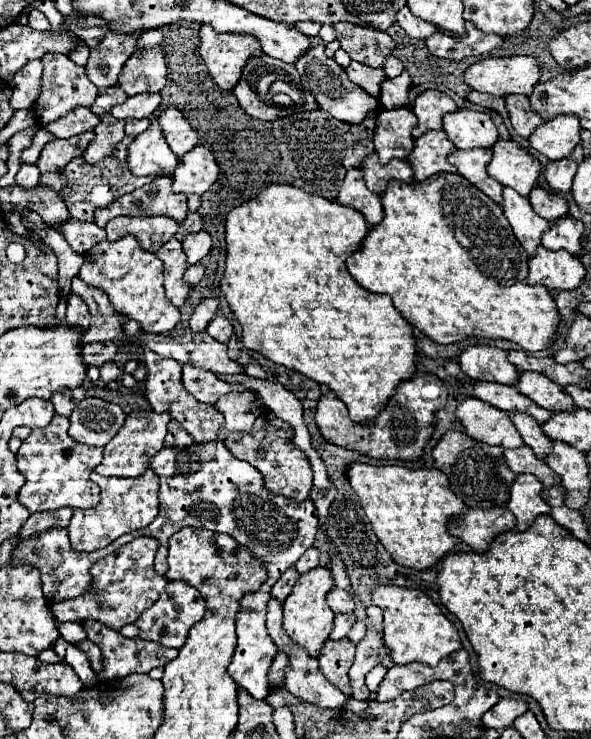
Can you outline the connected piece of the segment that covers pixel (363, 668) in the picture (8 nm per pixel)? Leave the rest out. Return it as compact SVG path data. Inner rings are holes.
M368 606L366 636L356 644L355 658L350 667L352 698L366 700L370 696L364 676L378 664L378 650L383 645L383 612L378 606Z

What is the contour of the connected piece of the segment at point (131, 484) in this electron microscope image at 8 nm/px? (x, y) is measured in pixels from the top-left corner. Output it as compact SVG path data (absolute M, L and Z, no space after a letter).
M150 468L136 478L100 476L92 472L90 480L100 486L102 500L96 508L74 510L70 524L68 524L68 536L70 536L70 544L74 550L92 552L98 548L106 548L118 536L146 528L148 524L154 522L158 514L158 476Z

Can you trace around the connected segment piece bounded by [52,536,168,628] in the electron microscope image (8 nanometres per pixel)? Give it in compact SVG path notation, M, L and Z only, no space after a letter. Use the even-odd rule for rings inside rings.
M136 538L130 544L118 548L110 556L102 558L92 566L94 576L94 590L90 594L84 594L74 600L52 604L52 614L60 620L72 620L72 622L86 622L86 620L100 620L110 628L122 628L126 624L134 624L138 616L150 608L158 596L164 592L168 580L164 576L158 576L154 572L154 556L158 552L158 540L156 538Z

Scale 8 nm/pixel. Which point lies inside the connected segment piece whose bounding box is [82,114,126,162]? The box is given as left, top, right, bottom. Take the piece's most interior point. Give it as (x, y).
(109, 132)

